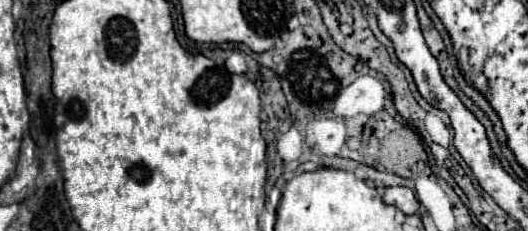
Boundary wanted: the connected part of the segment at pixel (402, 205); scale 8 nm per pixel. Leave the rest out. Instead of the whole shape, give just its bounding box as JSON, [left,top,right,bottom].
[384,187,418,215]

